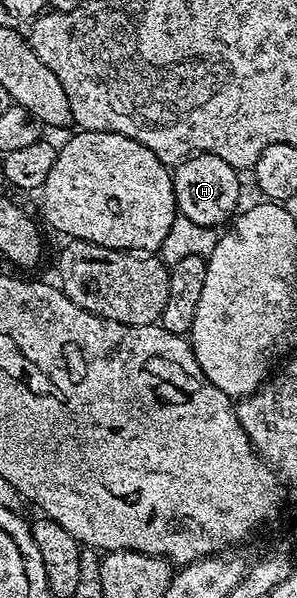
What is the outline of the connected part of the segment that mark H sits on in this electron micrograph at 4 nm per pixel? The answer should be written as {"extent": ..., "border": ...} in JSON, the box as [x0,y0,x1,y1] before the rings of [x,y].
{"extent":[172,153,241,227],"border":[[[194,153],[192,157],[186,157],[180,165],[176,166],[172,174],[177,212],[180,216],[191,219],[191,223],[221,227],[238,212],[237,204],[241,201],[241,181],[237,177],[240,176],[238,170],[223,163],[219,155]]]}

